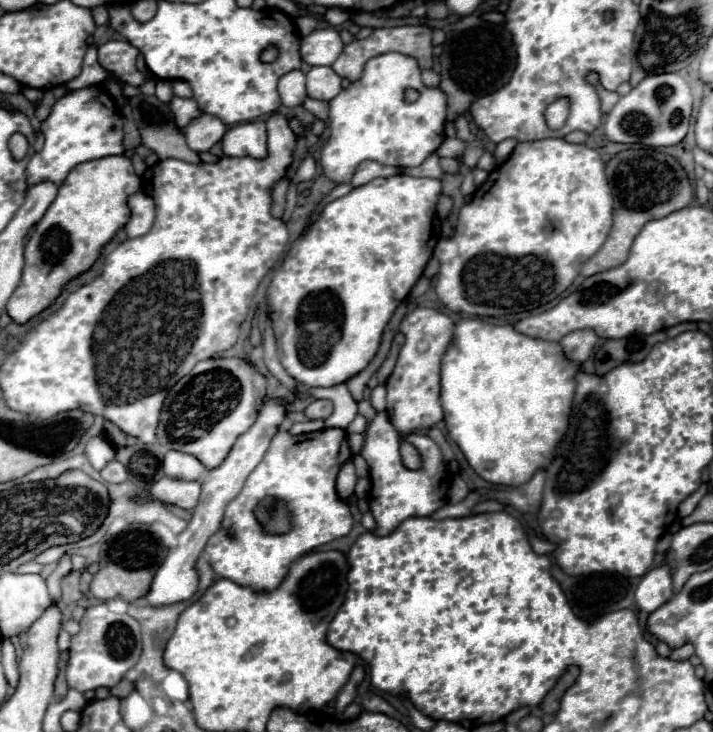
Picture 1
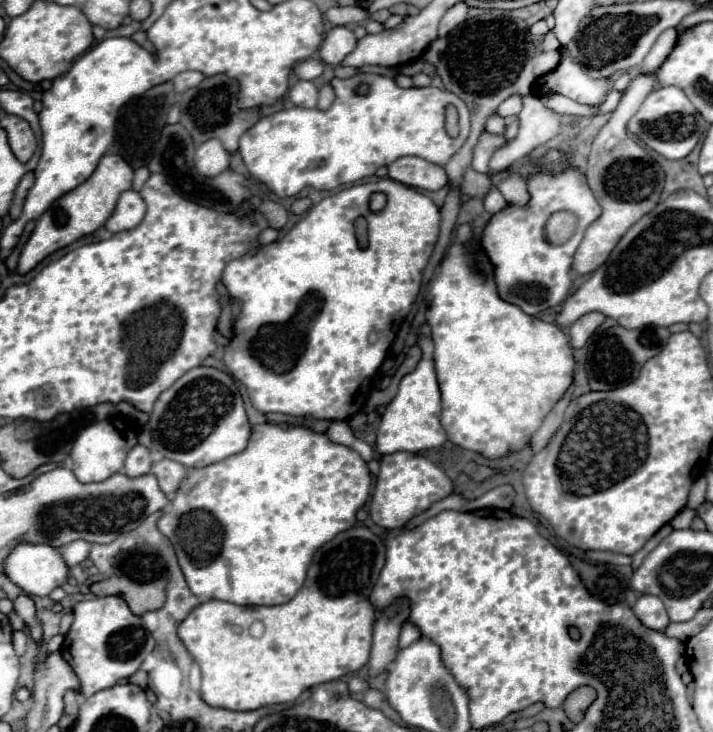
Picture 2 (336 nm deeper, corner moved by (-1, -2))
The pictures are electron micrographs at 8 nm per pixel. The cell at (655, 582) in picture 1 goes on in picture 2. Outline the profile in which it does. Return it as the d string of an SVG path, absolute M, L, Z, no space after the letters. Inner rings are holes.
M643 594L637 604L633 606L637 618L647 624L647 628L651 630L665 630L667 624L669 624L669 616L667 616L667 610L663 606L663 602L657 598L657 596L651 596L651 594Z

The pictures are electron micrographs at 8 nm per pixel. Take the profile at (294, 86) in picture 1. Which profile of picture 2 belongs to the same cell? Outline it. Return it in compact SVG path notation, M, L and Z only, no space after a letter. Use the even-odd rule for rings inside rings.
M299 80L291 90L289 90L289 100L295 104L295 106L301 106L301 108L315 108L317 104L317 86L313 82L305 82L305 80Z

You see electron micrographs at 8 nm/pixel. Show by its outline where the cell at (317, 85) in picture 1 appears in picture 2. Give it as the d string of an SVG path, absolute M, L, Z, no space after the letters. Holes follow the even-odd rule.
M303 60L295 66L295 74L299 80L317 80L325 70L325 64L321 60Z

